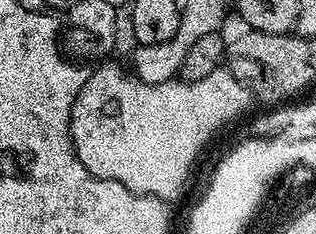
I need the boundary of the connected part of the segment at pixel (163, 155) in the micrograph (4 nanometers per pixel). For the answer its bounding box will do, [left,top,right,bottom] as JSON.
[71,66,254,200]

